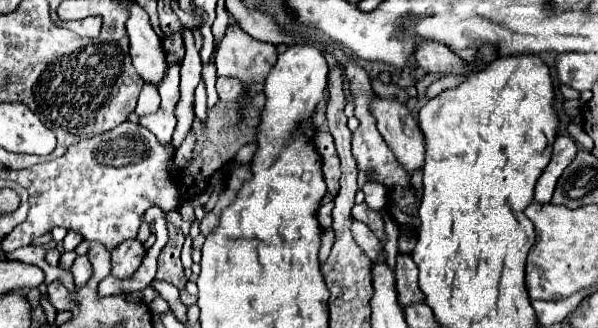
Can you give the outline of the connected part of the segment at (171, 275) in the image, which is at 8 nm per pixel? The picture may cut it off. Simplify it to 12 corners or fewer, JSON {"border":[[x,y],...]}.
{"border":[[169,226],[169,242],[159,254],[155,280],[183,290],[180,258],[185,237]]}

